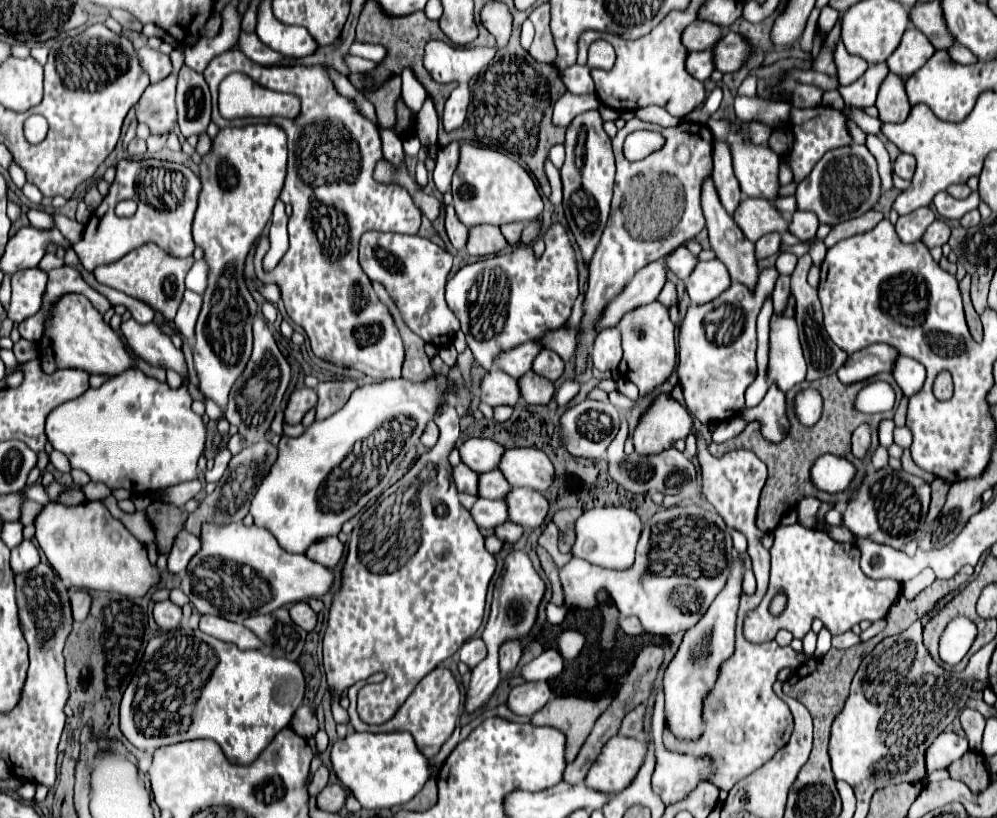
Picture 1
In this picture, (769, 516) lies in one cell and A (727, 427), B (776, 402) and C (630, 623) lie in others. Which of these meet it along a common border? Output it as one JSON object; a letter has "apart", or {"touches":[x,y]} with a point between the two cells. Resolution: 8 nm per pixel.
{"A":{"touches":[732,437]},"B":{"touches":[763,436]},"C":"apart"}

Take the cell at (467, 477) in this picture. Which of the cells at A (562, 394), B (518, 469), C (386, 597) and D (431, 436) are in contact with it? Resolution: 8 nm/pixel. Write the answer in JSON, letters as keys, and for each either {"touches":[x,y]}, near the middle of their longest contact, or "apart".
{"A":"apart","B":"apart","C":{"touches":[453,480]},"D":"apart"}

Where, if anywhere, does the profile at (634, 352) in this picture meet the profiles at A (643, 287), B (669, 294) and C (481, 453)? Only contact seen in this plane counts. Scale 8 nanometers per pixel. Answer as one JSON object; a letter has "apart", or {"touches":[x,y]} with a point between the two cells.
{"A":{"touches":[634,309]},"B":{"touches":[661,303]},"C":"apart"}

